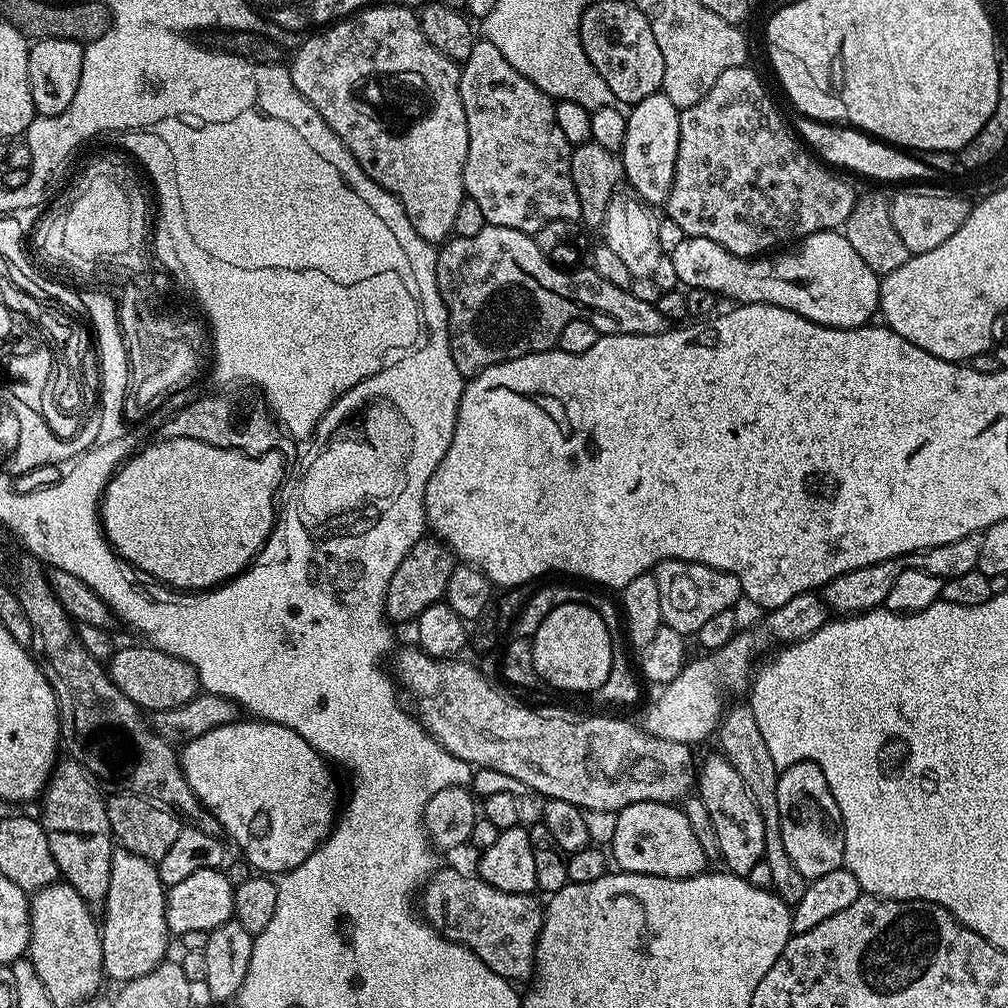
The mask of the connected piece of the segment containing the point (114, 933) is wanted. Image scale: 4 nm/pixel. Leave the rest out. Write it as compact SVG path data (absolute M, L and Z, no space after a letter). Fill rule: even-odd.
M113 847L110 866L110 886L102 905L102 958L104 974L110 981L127 982L150 974L163 964L168 952L170 933L166 922L164 897L166 886L160 881L160 869L155 863L130 850Z

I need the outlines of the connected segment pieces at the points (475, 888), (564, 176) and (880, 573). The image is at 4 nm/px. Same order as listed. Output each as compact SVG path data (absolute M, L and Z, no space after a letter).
M437 867L424 881L418 896L423 919L441 936L470 949L494 974L513 982L531 981L536 967L536 943L544 910L532 894L510 894L490 886L479 875L467 876L456 868Z
M483 38L477 39L474 50L470 50L470 58L466 58L462 62L460 97L462 98L462 106L466 110L466 130L468 131L468 149L464 163L464 195L467 199L478 202L485 224L506 226L510 230L534 234L538 230L542 230L542 226L546 226L546 222L579 221L580 199L576 193L574 178L572 177L573 145L566 142L566 137L562 135L562 130L558 127L556 104L553 97L547 96L541 88L534 86L534 82L530 82L530 78L518 74L518 70L514 70L514 66L510 66L510 62L506 62L506 58L502 58L502 50L498 50L498 46L494 46L494 42Z
M980 534L958 538L958 542L946 542L946 546L934 546L926 548L922 552L913 552L910 556L883 560L870 566L862 566L858 570L850 570L824 585L822 589L824 603L836 614L870 612L883 605L886 594L890 594L890 586L894 586L894 578L898 578L898 574L902 574L902 570L920 568L924 572L934 574L942 581L951 582L951 580L958 579L959 576L973 575L976 572L978 550L982 550L982 535Z

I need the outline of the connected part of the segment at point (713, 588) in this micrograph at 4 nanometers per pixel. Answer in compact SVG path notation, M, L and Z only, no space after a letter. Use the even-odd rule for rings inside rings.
M664 560L661 564L656 565L654 575L658 582L658 603L662 606L663 627L678 630L678 634L685 638L695 637L696 632L702 630L702 626L708 619L722 614L722 610L727 608L735 609L737 602L742 599L740 583L738 578L734 578L734 574L698 562Z

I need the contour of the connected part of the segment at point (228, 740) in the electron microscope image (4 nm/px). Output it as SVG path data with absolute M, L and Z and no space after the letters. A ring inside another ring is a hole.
M243 722L223 724L214 730L210 730L206 734L202 734L198 738L187 741L178 752L180 769L184 772L184 777L190 786L190 790L194 790L194 794L208 807L210 814L214 814L214 818L218 818L218 822L224 828L224 836L227 837L229 841L232 839L233 842L244 851L241 852L243 859L247 860L257 873L283 874L289 872L292 868L297 868L302 862L306 862L306 858L310 858L312 851L317 848L317 846L326 839L328 833L332 831L332 826L336 823L336 817L338 815L336 780L332 777L331 770L333 771L333 769L330 767L329 761L325 760L323 756L318 755L314 750L314 746L310 746L310 742L306 742L306 738L294 734L294 730L290 730L281 724L271 722L248 723L252 724L243 724Z

